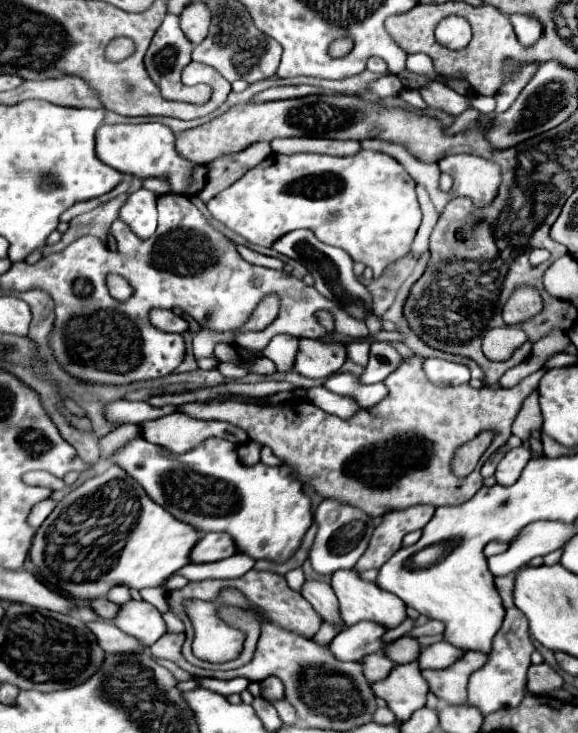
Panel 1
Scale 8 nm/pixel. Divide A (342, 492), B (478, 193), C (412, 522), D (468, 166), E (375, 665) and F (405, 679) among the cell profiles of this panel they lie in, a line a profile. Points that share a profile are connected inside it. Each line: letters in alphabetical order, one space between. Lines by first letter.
A
B D
C
E
F

